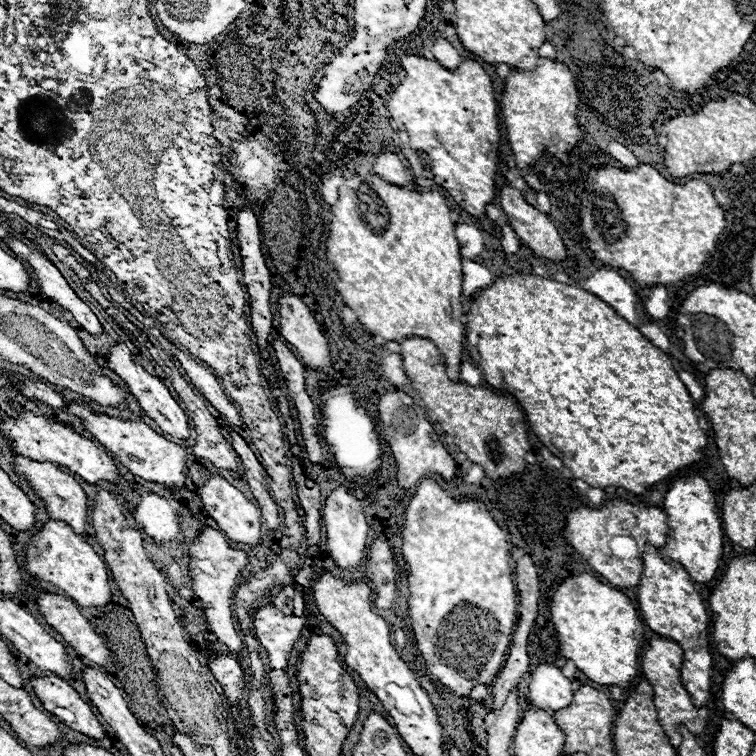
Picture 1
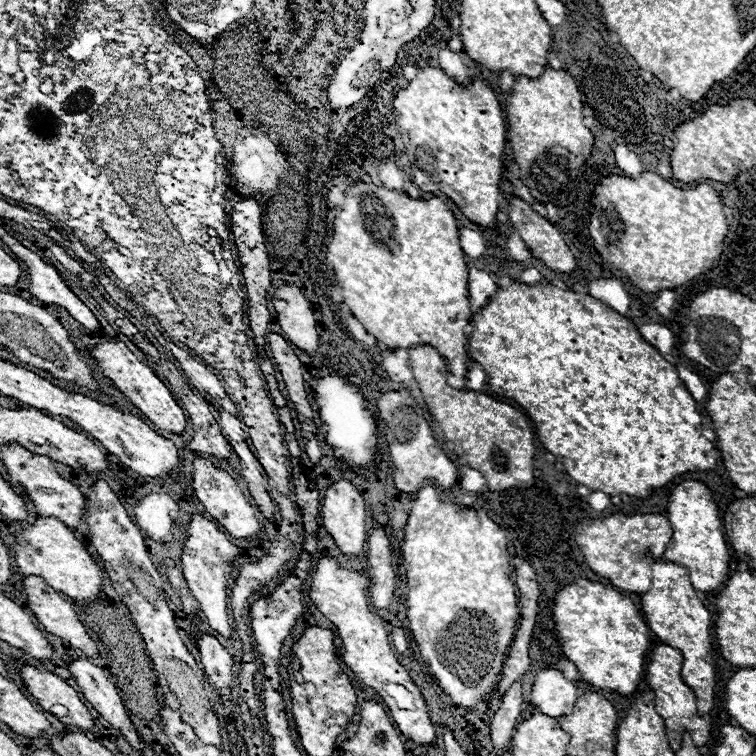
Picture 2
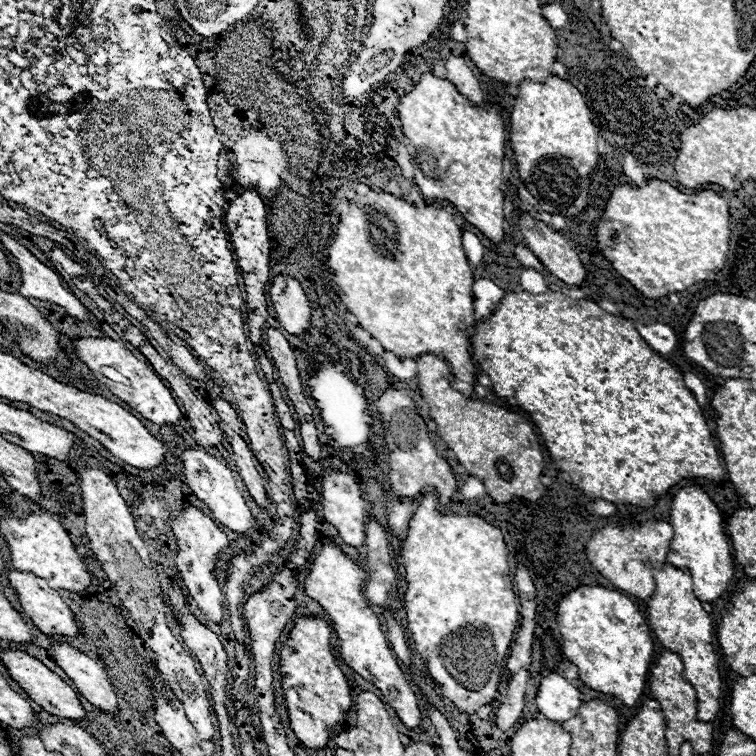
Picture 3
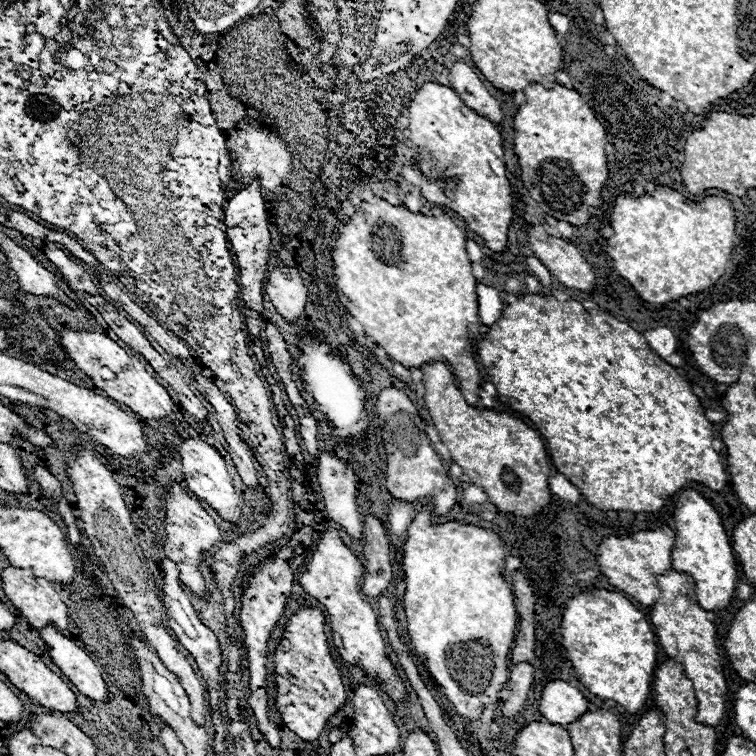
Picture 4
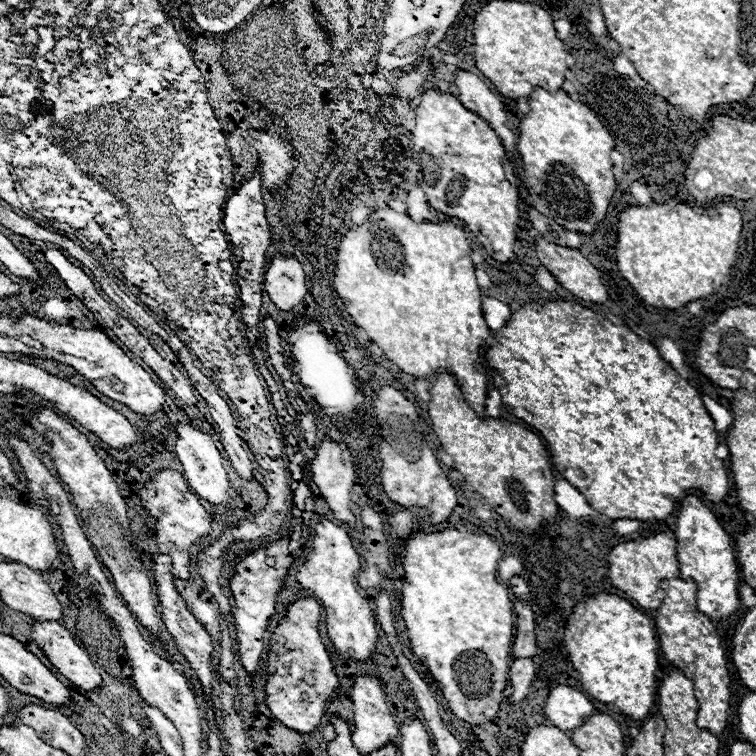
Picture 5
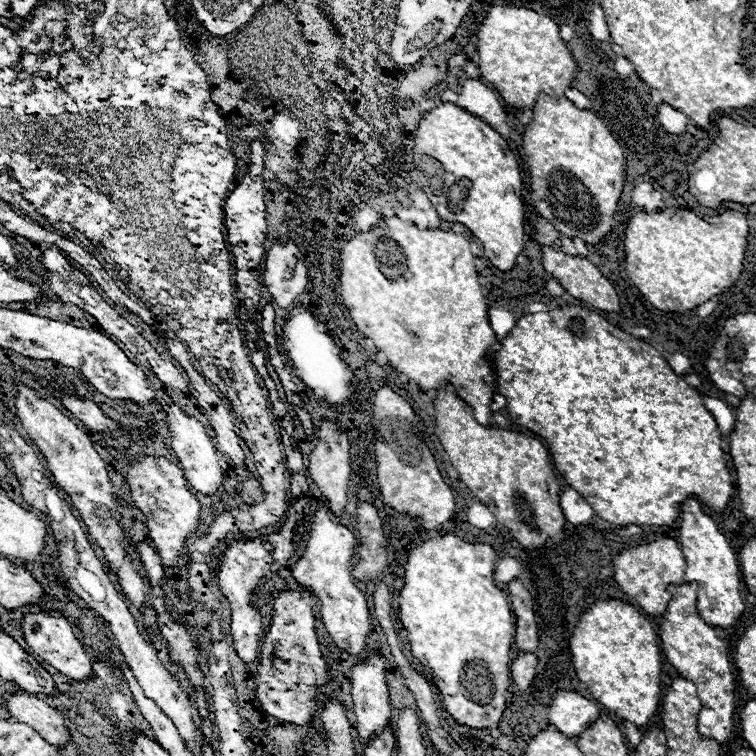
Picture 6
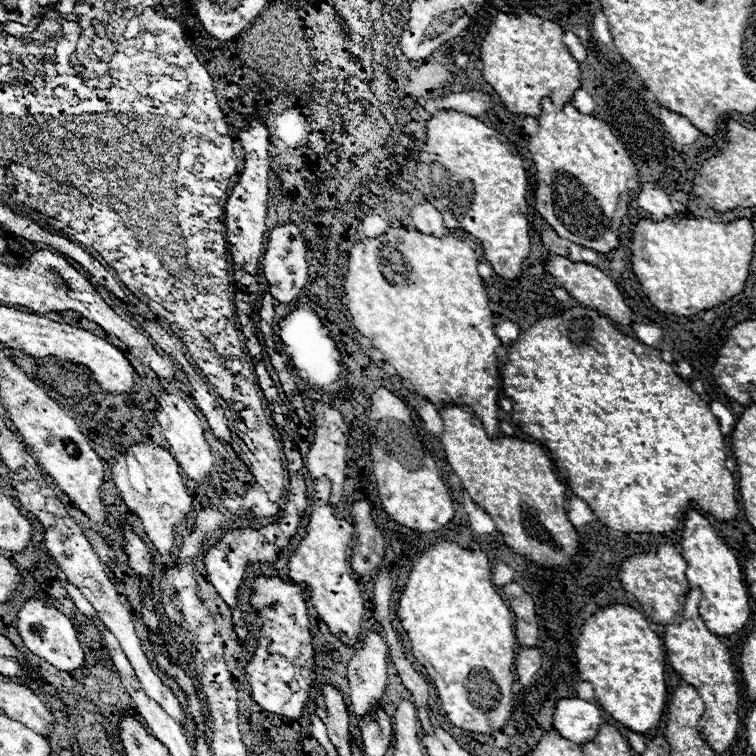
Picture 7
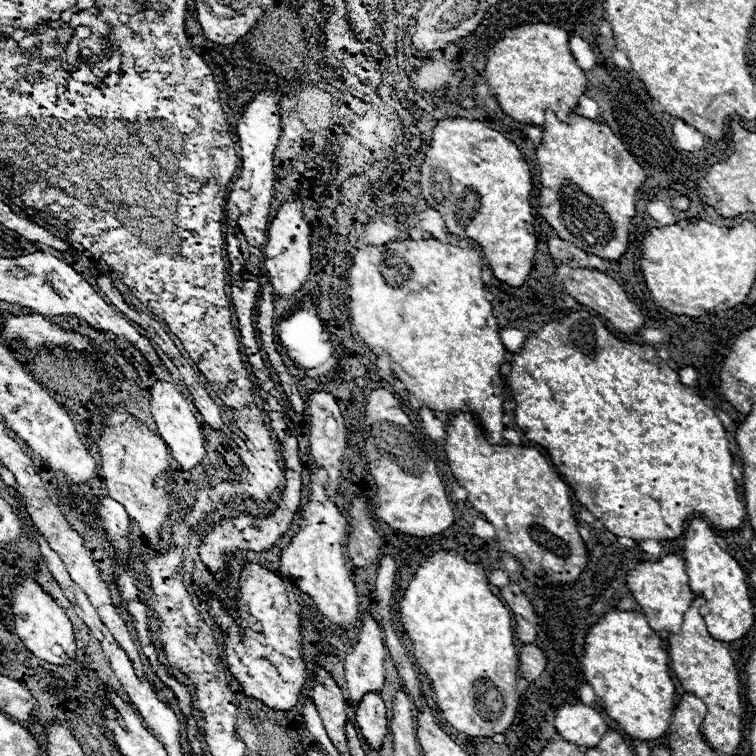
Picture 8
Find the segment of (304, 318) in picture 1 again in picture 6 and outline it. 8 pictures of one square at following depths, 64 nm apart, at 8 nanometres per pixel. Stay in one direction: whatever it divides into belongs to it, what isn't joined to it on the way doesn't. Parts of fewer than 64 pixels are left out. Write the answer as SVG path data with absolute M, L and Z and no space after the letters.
M270 244L264 260L264 284L280 308L294 306L294 300L308 284L308 270L304 266L304 256L298 250L298 244Z

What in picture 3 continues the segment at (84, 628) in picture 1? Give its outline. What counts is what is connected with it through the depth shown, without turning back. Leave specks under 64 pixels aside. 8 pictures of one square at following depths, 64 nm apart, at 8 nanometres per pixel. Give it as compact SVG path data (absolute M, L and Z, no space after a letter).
M10 570L8 580L12 590L18 594L18 602L24 608L24 614L40 632L72 638L78 634L68 604L54 588L48 586L44 578L38 578L32 572Z

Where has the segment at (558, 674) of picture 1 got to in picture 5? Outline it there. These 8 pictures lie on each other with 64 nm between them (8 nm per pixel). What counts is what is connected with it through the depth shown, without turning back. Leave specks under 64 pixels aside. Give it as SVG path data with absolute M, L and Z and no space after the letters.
M562 684L550 690L550 696L544 706L548 724L560 728L562 732L570 732L572 728L584 724L584 720L588 720L588 716L592 716L594 710L596 708L588 700L588 696L584 696L576 688Z

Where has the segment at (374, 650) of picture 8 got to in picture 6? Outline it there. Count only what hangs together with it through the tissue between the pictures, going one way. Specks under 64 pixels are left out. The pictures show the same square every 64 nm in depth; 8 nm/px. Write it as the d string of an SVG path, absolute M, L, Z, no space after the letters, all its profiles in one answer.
M380 652L370 654L368 658L362 658L360 662L356 662L350 670L350 684L352 684L352 712L356 716L356 730L362 738L362 742L366 744L372 732L382 730L388 722L390 722L390 708L388 708L388 688L386 688L386 676L384 676L386 664L384 664L384 656Z

